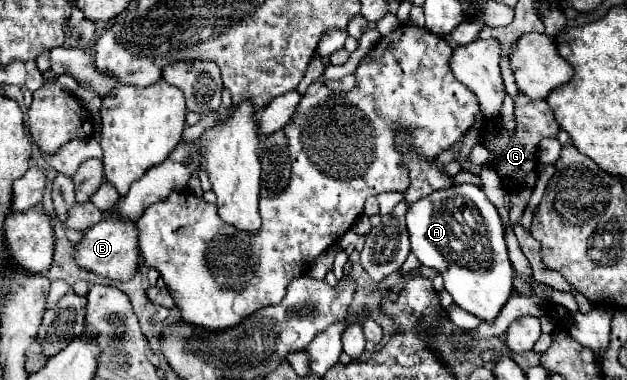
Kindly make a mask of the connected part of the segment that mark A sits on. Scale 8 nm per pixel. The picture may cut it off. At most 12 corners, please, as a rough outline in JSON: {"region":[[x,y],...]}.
{"region":[[476,184],[408,206],[412,252],[460,308],[512,294],[500,214]]}

